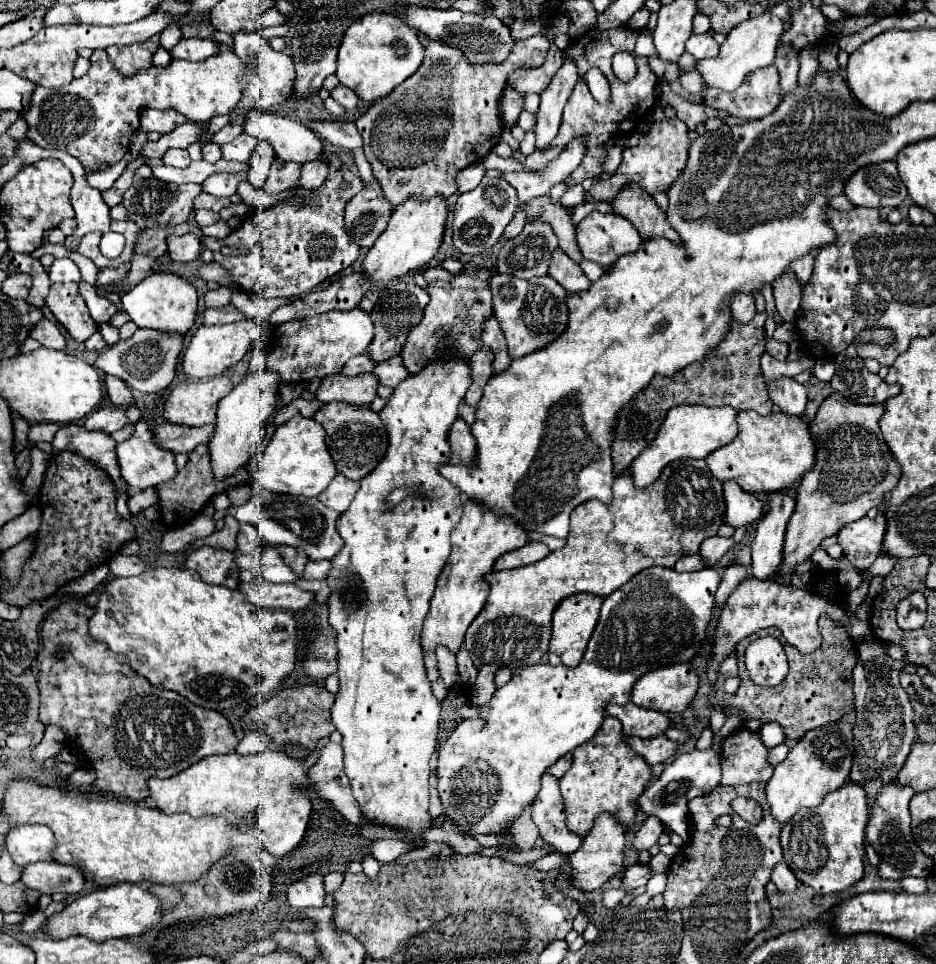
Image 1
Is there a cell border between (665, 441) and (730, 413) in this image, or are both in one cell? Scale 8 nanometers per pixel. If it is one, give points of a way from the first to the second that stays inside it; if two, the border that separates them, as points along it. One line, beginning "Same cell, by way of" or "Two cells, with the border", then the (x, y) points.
Same cell, by way of (669, 435), (708, 428)

